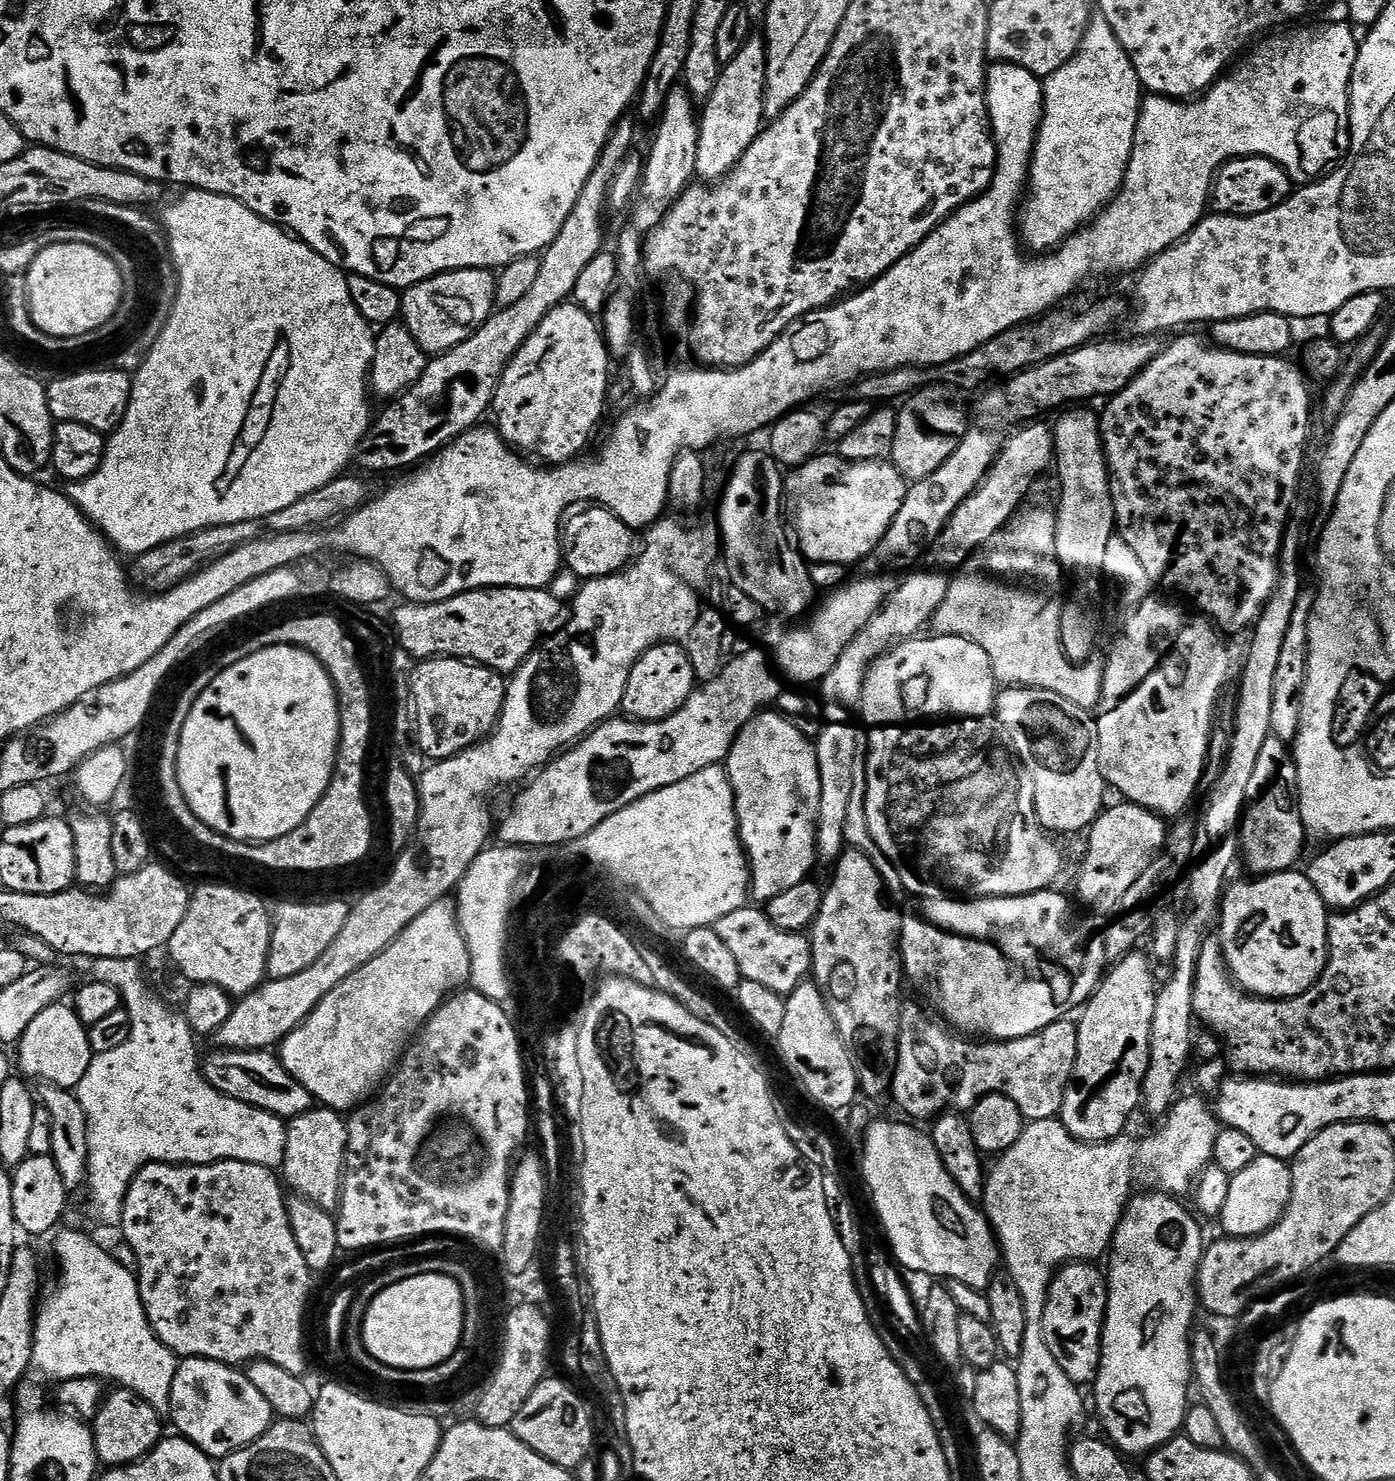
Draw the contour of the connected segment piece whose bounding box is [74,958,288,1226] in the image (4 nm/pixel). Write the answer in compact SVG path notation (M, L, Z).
M102 958L101 960L92 960L91 979L98 982L106 982L110 986L114 986L120 992L122 1007L130 1014L130 1022L132 1023L132 1033L126 1042L122 1042L122 1046L118 1046L115 1050L106 1050L105 1052L97 1052L93 1055L90 1062L90 1070L86 1070L86 1078L82 1078L82 1082L74 1089L76 1097L82 1102L82 1110L86 1110L86 1118L88 1119L88 1137L90 1138L90 1154L88 1155L88 1179L86 1181L86 1189L88 1188L88 1200L92 1203L92 1212L104 1224L119 1225L120 1215L124 1209L124 1199L128 1193L130 1182L138 1174L138 1170L142 1170L148 1164L217 1164L219 1160L237 1160L238 1162L254 1162L261 1164L267 1168L276 1170L283 1165L284 1155L286 1154L286 1134L288 1133L285 1121L279 1116L258 1110L254 1106L250 1106L246 1102L238 1102L234 1098L230 1098L226 1094L222 1094L218 1090L214 1090L214 1086L210 1086L210 1082L206 1082L202 1071L202 1060L198 1055L196 1057L196 1044L198 1037L190 1030L190 1026L186 1022L183 1011L171 1008L158 993L152 989L152 984L148 981L148 976L144 973L141 961L137 958Z

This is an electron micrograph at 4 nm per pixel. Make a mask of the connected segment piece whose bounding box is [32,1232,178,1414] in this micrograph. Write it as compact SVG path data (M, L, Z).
M64 1232L56 1240L56 1256L60 1259L60 1285L56 1288L56 1293L48 1300L48 1305L43 1305L42 1311L36 1318L36 1333L34 1334L34 1346L32 1347L32 1368L40 1371L42 1375L49 1376L55 1382L63 1382L66 1380L77 1380L78 1378L90 1378L91 1376L101 1382L109 1382L113 1380L113 1385L119 1386L121 1389L138 1394L146 1402L150 1402L150 1406L154 1406L154 1410L161 1414L168 1414L172 1411L172 1391L174 1390L174 1374L178 1367L178 1357L176 1353L171 1352L163 1342L156 1337L154 1330L150 1326L150 1322L146 1318L146 1310L144 1303L140 1297L140 1281L137 1273L131 1272L122 1266L121 1262L115 1260L111 1256L109 1249L100 1244L95 1244L90 1237L84 1232Z

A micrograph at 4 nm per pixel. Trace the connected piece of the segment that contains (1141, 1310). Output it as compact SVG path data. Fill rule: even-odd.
M1148 1190L1145 1196L1140 1194L1133 1195L1128 1202L1128 1209L1125 1210L1124 1216L1120 1220L1118 1230L1112 1235L1112 1247L1110 1255L1107 1257L1108 1268L1106 1267L1106 1279L1108 1282L1108 1313L1104 1319L1104 1337L1100 1343L1100 1370L1094 1381L1094 1389L1096 1388L1096 1408L1100 1411L1100 1420L1104 1423L1107 1439L1125 1457L1132 1456L1143 1457L1145 1454L1151 1454L1156 1449L1168 1444L1171 1440L1181 1435L1184 1420L1188 1417L1190 1401L1188 1401L1188 1384L1193 1383L1192 1374L1192 1341L1190 1339L1194 1325L1192 1319L1196 1316L1196 1308L1198 1309L1198 1277L1200 1275L1200 1259L1204 1257L1206 1247L1206 1239L1204 1240L1204 1232L1200 1229L1200 1224L1175 1200L1172 1196L1160 1192L1164 1190Z

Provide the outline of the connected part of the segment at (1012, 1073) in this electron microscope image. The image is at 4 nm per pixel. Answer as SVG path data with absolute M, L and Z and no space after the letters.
M905 1007L894 1040L896 1069L892 1080L890 1076L890 1096L892 1092L893 1102L913 1116L908 1117L913 1121L928 1122L949 1110L971 1113L972 1107L987 1096L1010 1098L1028 1122L1059 1117L1078 1058L1078 1030L1070 1021L1059 1020L1044 1032L1021 1040L973 1042L951 1031L943 1032L918 1009Z

